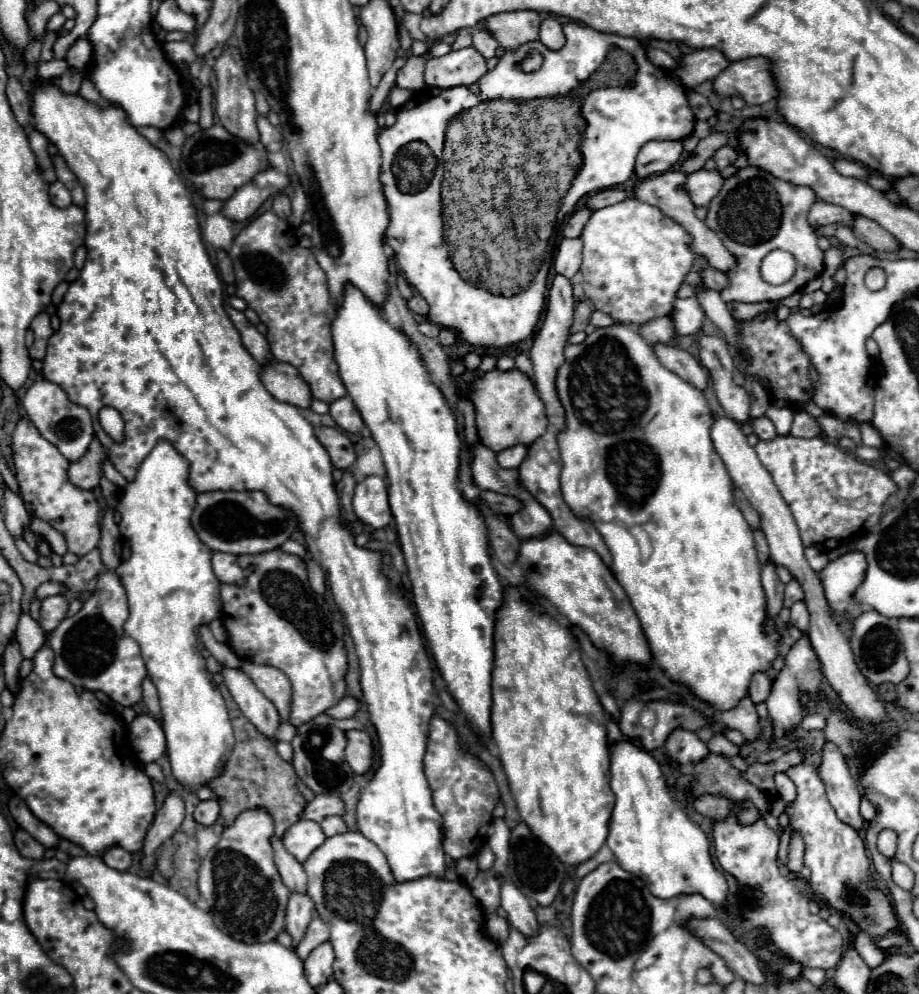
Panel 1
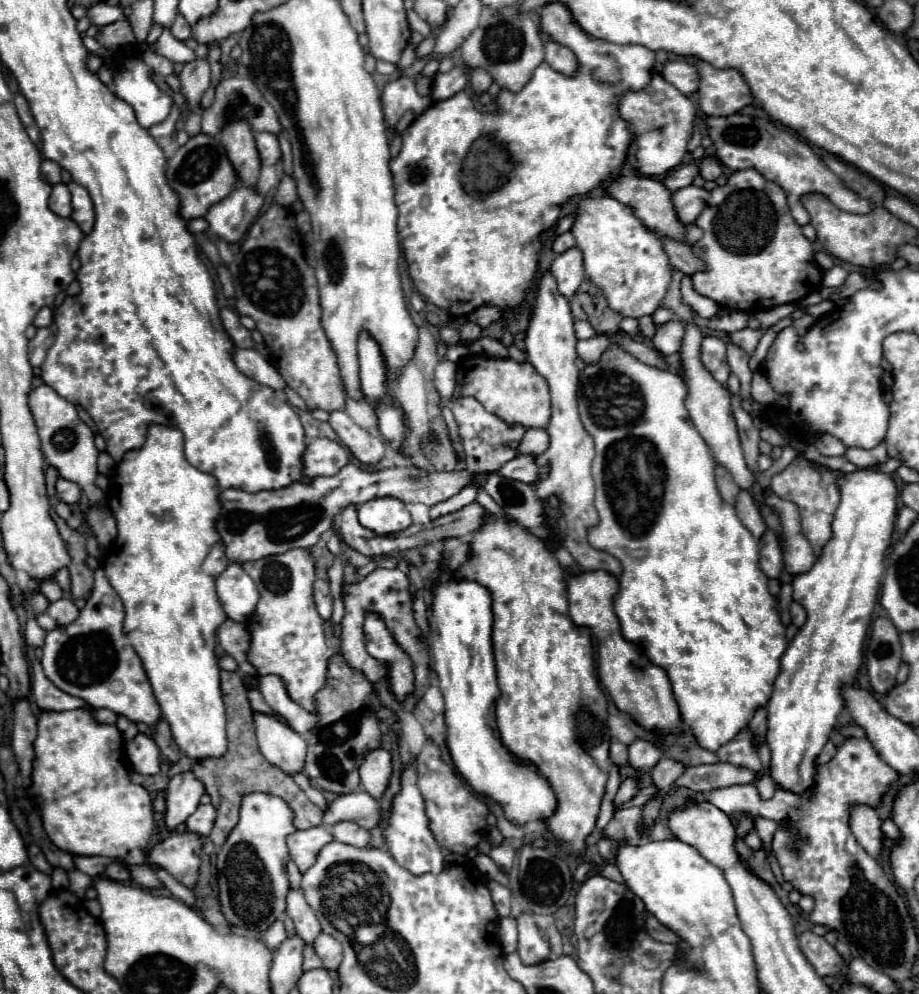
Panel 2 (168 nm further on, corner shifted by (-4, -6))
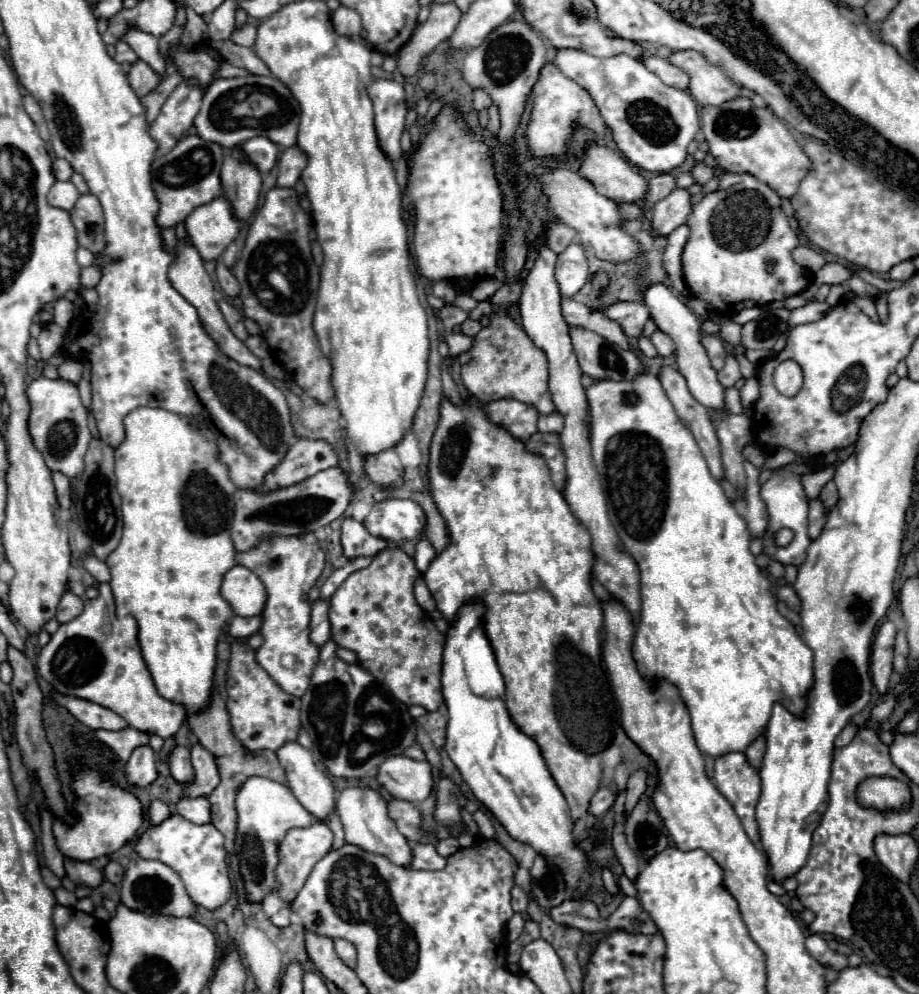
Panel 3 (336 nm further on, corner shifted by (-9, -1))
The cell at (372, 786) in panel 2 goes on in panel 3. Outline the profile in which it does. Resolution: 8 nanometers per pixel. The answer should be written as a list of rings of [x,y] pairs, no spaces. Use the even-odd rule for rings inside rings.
[[[389,756],[381,762],[377,782],[393,796],[409,802],[425,800],[433,790],[431,766],[427,760],[413,760],[407,756]]]

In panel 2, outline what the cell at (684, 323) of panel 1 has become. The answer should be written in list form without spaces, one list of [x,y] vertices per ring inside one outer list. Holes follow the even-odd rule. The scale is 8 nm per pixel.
[[[668,321],[656,329],[652,337],[652,345],[660,355],[672,355],[672,353],[678,353],[682,335],[684,335],[684,323]]]

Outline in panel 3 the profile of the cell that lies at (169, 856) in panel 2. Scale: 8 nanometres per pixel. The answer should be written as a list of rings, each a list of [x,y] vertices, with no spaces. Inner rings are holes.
[[[173,814],[165,822],[151,826],[147,832],[143,832],[135,844],[135,852],[141,858],[159,860],[163,864],[169,864],[183,880],[185,890],[189,892],[189,898],[195,904],[207,910],[215,910],[229,900],[231,882],[229,882],[227,864],[225,864],[223,836],[213,824],[197,826],[185,820],[183,816]]]

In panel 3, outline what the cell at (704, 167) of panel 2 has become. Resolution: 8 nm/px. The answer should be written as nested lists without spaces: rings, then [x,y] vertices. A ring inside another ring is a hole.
[[[697,162],[697,164],[693,166],[691,174],[693,174],[695,182],[699,182],[699,184],[705,184],[705,182],[707,182],[707,180],[713,176],[713,166],[709,166],[709,164],[703,164],[703,162]]]

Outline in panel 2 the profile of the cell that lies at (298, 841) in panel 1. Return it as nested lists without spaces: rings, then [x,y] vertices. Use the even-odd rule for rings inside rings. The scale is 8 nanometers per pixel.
[[[318,825],[318,827],[306,829],[306,831],[296,831],[288,837],[290,859],[298,865],[300,873],[308,871],[316,863],[320,849],[324,845],[328,845],[332,839],[334,837],[330,833],[330,827],[326,827],[326,825]]]

